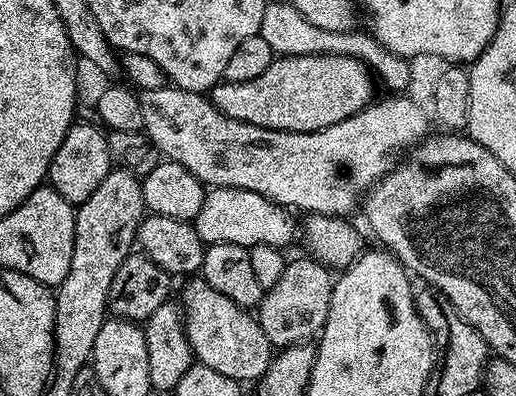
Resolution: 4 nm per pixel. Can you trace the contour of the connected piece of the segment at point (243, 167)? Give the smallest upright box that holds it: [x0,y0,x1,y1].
[139,87,430,218]

